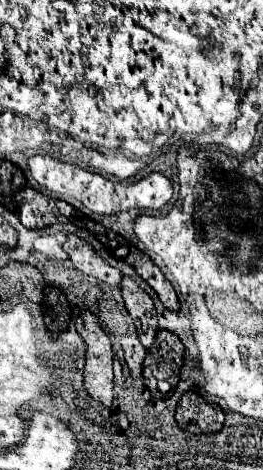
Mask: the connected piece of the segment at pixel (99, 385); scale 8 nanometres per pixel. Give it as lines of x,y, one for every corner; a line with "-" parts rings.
85,311
85,315
79,321
77,331
87,343
85,351
85,389
93,399
103,403
105,407
113,401
113,351
111,351
111,339
105,333
105,329
99,325
97,317
91,311

